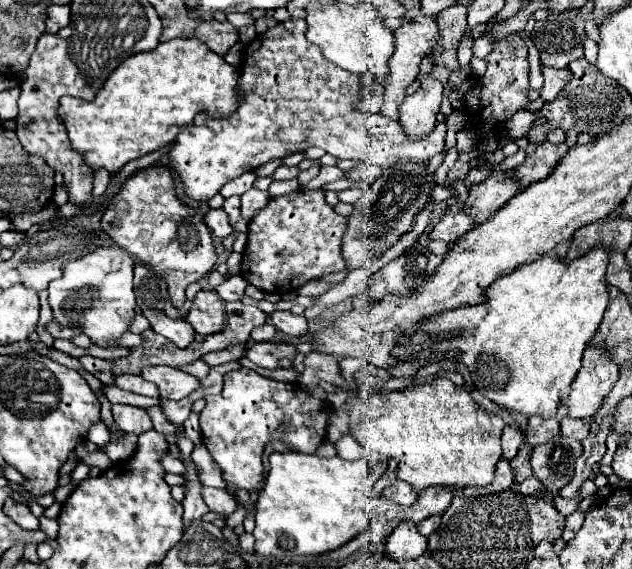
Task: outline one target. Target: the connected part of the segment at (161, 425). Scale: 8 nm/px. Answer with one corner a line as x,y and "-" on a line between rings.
152,406
152,408
148,408
146,412
148,412
148,416
150,416
150,420
152,420
152,428
154,428
156,432
166,434
166,436
178,432
178,426
172,424
172,422
166,418
166,414
162,412
160,406

